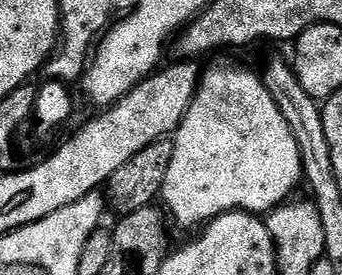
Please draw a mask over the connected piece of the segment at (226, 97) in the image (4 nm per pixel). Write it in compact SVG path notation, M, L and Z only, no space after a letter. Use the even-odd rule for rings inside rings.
M223 63L202 72L195 100L189 105L173 142L173 161L169 161L169 173L165 173L161 203L170 218L183 227L198 228L230 211L272 211L296 194L295 186L298 183L300 186L303 179L301 153L297 141L293 141L293 133L289 133L289 125L285 125L285 117L281 117L281 109L269 97L262 78L243 67Z

